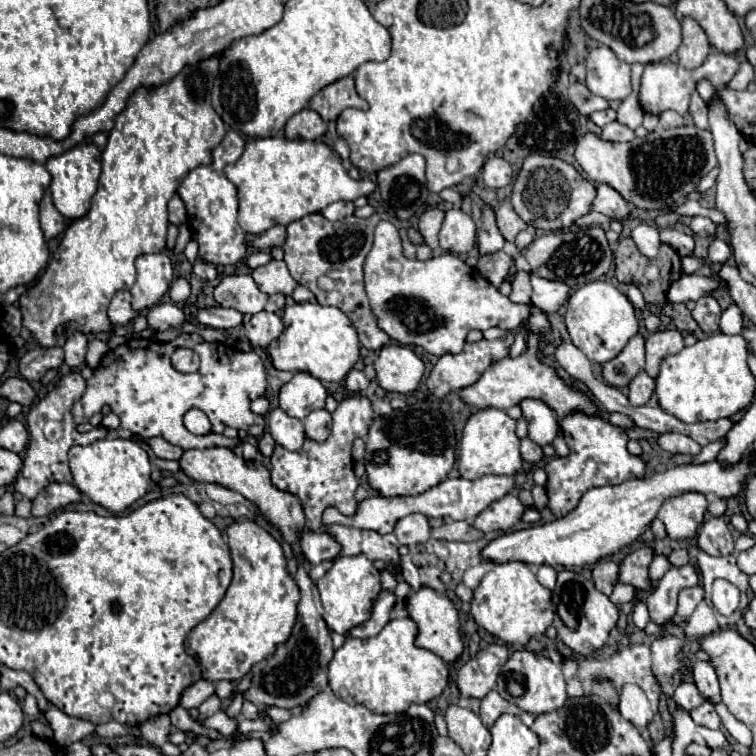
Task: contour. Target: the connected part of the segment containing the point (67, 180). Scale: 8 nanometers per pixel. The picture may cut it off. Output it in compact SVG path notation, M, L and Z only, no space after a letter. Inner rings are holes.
M81 142L75 148L63 152L61 156L51 156L45 166L53 178L51 196L53 196L55 208L67 220L77 220L85 216L85 212L89 212L89 204L97 190L97 180L101 174L101 150L93 142Z

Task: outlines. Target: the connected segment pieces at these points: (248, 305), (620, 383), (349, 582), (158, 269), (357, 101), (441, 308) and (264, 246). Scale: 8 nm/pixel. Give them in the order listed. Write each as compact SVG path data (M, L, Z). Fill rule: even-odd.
M227 276L215 288L215 300L223 308L233 308L241 314L257 314L261 310L279 312L285 308L287 298L281 294L263 294L251 276Z
M633 336L619 356L603 364L603 378L615 388L625 388L633 376L645 366L645 338Z
M343 556L337 558L333 568L317 580L317 588L325 608L323 618L327 626L337 634L347 634L349 628L355 628L369 620L373 602L381 592L381 574L365 556Z
M141 254L135 260L137 266L137 282L133 284L131 304L135 312L145 312L147 308L155 306L163 294L169 290L173 282L173 266L167 254Z
M345 76L323 90L319 90L313 100L309 102L309 108L313 108L325 122L337 120L337 116L345 108L369 108L369 104L355 92L355 80L353 76Z
M379 222L375 228L375 242L365 260L365 290L381 330L401 344L421 346L435 356L461 352L469 330L483 332L491 326L517 330L529 316L525 304L513 304L455 254L447 252L425 262L405 258L391 222Z
M277 224L277 226L269 228L265 234L257 236L257 238L259 238L259 246L257 246L257 250L269 250L269 248L273 248L273 246L281 246L281 244L285 242L285 238L287 238L287 228L281 226L281 224Z

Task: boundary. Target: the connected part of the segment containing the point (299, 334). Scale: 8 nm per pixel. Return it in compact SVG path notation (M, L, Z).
M317 302L289 304L283 310L283 324L285 332L267 348L277 370L305 370L319 380L341 382L347 376L347 372L357 364L359 338L351 320L339 308L321 306Z

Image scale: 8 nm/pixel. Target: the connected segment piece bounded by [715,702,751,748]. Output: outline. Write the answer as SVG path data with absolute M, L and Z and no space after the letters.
M717 702L717 704L715 704L715 712L719 714L719 718L721 718L723 726L729 730L729 734L731 734L739 744L743 744L743 746L749 748L749 746L751 746L751 732L749 732L749 728L747 728L745 724L741 724L739 720L735 720L723 702Z

